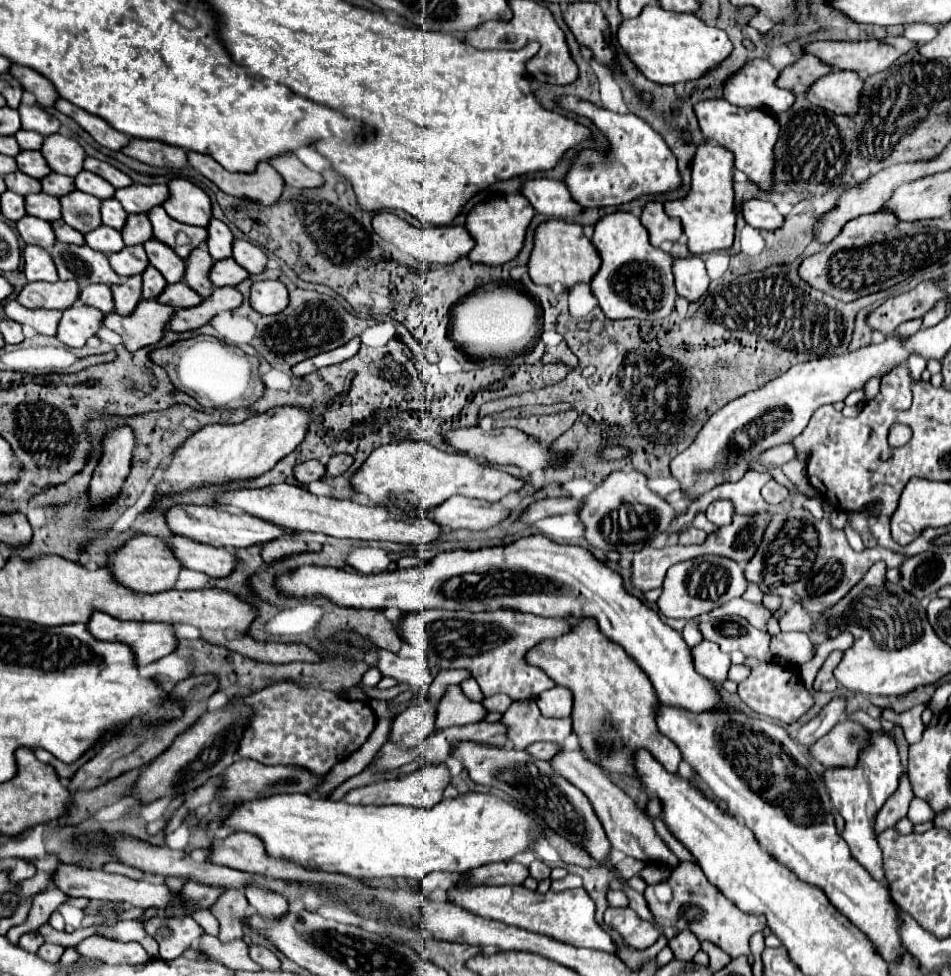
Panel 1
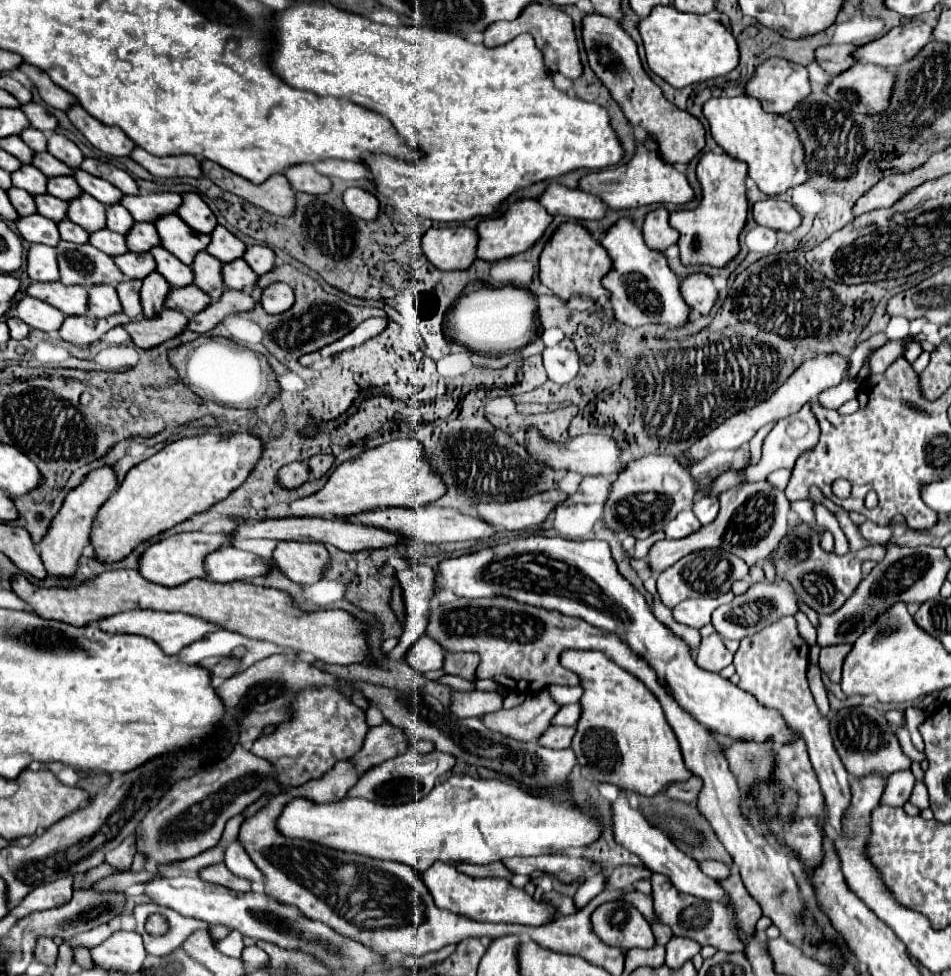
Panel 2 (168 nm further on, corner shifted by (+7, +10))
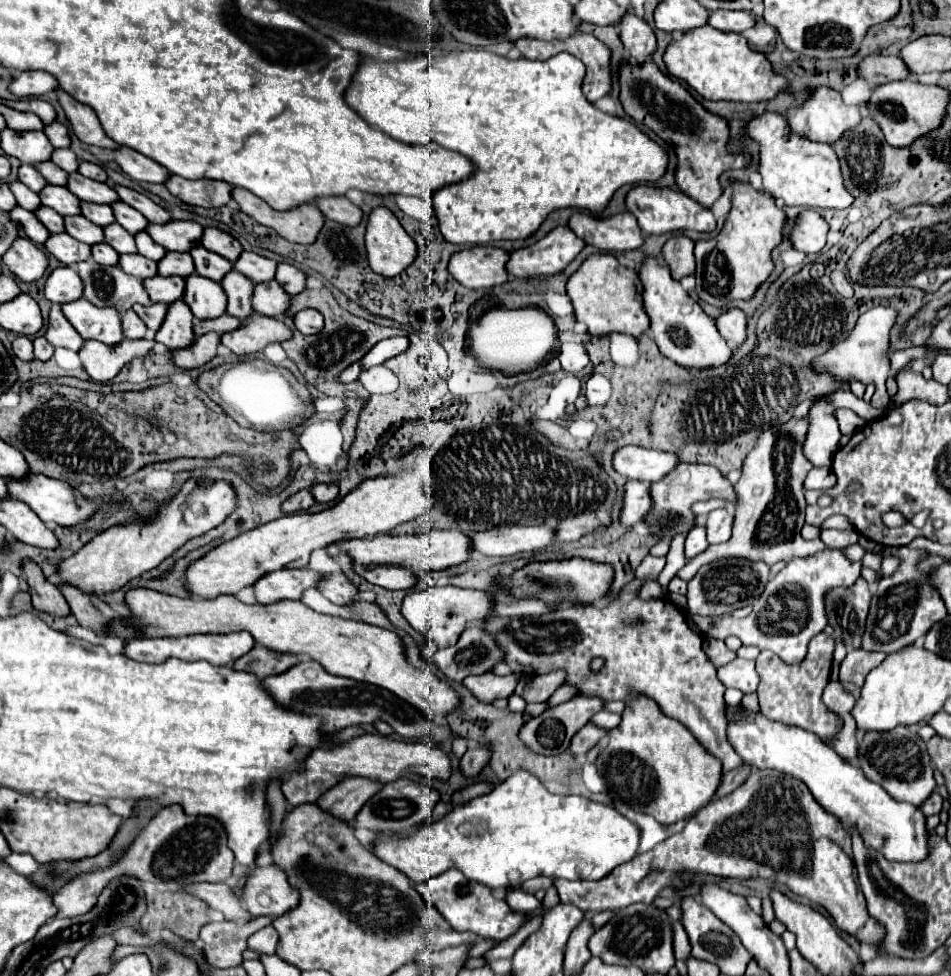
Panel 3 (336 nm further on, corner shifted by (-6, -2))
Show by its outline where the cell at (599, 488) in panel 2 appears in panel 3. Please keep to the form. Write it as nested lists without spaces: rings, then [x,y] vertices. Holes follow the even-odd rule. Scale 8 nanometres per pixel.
[[[627,481],[623,487],[623,507],[619,513],[619,523],[625,527],[631,527],[633,523],[639,523],[647,509],[651,507],[649,499],[649,485],[641,481]]]

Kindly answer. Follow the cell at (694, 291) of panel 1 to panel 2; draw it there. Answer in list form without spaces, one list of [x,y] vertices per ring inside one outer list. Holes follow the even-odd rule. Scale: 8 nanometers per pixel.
[[[694,273],[682,281],[682,295],[684,301],[700,315],[708,315],[718,299],[718,291],[712,279],[704,273]]]

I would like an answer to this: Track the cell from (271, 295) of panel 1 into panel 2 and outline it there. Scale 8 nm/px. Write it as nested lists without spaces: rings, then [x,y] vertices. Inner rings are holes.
[[[274,283],[262,293],[262,307],[266,313],[282,313],[294,305],[294,291],[286,283]]]

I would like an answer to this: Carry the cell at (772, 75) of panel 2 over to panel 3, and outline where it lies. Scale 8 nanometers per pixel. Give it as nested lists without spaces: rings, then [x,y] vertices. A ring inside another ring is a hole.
[[[817,87],[809,91],[809,97],[805,99],[803,105],[791,107],[785,113],[785,121],[789,123],[789,129],[801,137],[807,137],[811,141],[821,141],[821,143],[833,143],[841,137],[843,131],[855,127],[859,123],[861,115],[857,107],[849,107],[843,103],[841,95],[829,87]]]

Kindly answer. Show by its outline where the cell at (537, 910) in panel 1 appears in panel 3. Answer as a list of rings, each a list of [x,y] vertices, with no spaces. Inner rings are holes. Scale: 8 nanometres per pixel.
[[[449,869],[425,883],[415,883],[413,887],[423,895],[423,899],[429,905],[433,905],[451,923],[453,929],[473,931],[483,939],[503,941],[503,939],[511,937],[527,921],[527,913],[513,911],[505,903],[505,899],[495,897],[491,893],[491,889],[487,889],[485,885],[465,879],[465,875],[461,875],[461,871],[457,871],[457,869]]]

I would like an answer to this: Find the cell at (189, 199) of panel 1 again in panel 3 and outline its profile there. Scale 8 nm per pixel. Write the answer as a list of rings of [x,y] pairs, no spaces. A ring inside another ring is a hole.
[[[205,227],[203,229],[203,237],[201,237],[201,245],[213,253],[219,253],[221,257],[229,259],[231,263],[237,259],[237,255],[243,251],[243,247],[237,243],[235,237],[231,237],[229,233],[217,229],[217,227]]]

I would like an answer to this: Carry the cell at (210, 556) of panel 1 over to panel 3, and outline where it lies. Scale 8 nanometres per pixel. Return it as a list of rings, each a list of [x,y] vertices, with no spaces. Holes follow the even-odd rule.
[[[279,569],[263,575],[253,585],[259,603],[275,603],[281,599],[299,599],[309,587],[315,587],[319,573],[311,569]]]

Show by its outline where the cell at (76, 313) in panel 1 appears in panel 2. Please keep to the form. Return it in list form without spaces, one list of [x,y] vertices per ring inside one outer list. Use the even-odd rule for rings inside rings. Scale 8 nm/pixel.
[[[120,313],[120,315],[114,315],[112,319],[94,319],[94,317],[72,317],[64,321],[64,325],[60,327],[60,337],[72,345],[80,345],[80,347],[88,347],[92,343],[98,343],[102,339],[104,333],[108,333],[112,327],[118,327],[118,325],[124,325],[128,323],[130,319]]]

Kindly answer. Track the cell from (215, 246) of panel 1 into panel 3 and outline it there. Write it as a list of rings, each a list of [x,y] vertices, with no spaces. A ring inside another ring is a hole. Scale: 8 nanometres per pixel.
[[[243,251],[237,259],[237,263],[233,263],[233,269],[243,273],[245,277],[253,279],[253,283],[271,281],[275,277],[275,267],[277,267],[275,261],[261,257],[257,253],[251,253],[251,251]]]

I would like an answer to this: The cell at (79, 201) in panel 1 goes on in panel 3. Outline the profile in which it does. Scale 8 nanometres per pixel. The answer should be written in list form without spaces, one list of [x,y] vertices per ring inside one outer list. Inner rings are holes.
[[[117,221],[111,223],[109,227],[103,227],[105,243],[109,243],[117,253],[135,253],[135,241],[133,235],[129,235]]]

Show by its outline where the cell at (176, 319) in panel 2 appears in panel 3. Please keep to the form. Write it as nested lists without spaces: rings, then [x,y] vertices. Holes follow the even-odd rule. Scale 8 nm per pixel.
[[[205,333],[199,335],[193,341],[193,347],[185,347],[185,351],[171,351],[171,361],[177,367],[183,369],[193,369],[193,367],[201,367],[205,365],[209,359],[213,359],[217,355],[217,345],[219,345],[219,333]]]

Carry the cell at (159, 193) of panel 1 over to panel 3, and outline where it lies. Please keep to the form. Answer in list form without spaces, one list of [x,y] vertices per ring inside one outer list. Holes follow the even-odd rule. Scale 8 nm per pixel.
[[[169,221],[163,225],[149,223],[147,233],[155,243],[165,247],[167,251],[189,251],[191,245],[197,245],[201,239],[203,227],[197,221]]]

